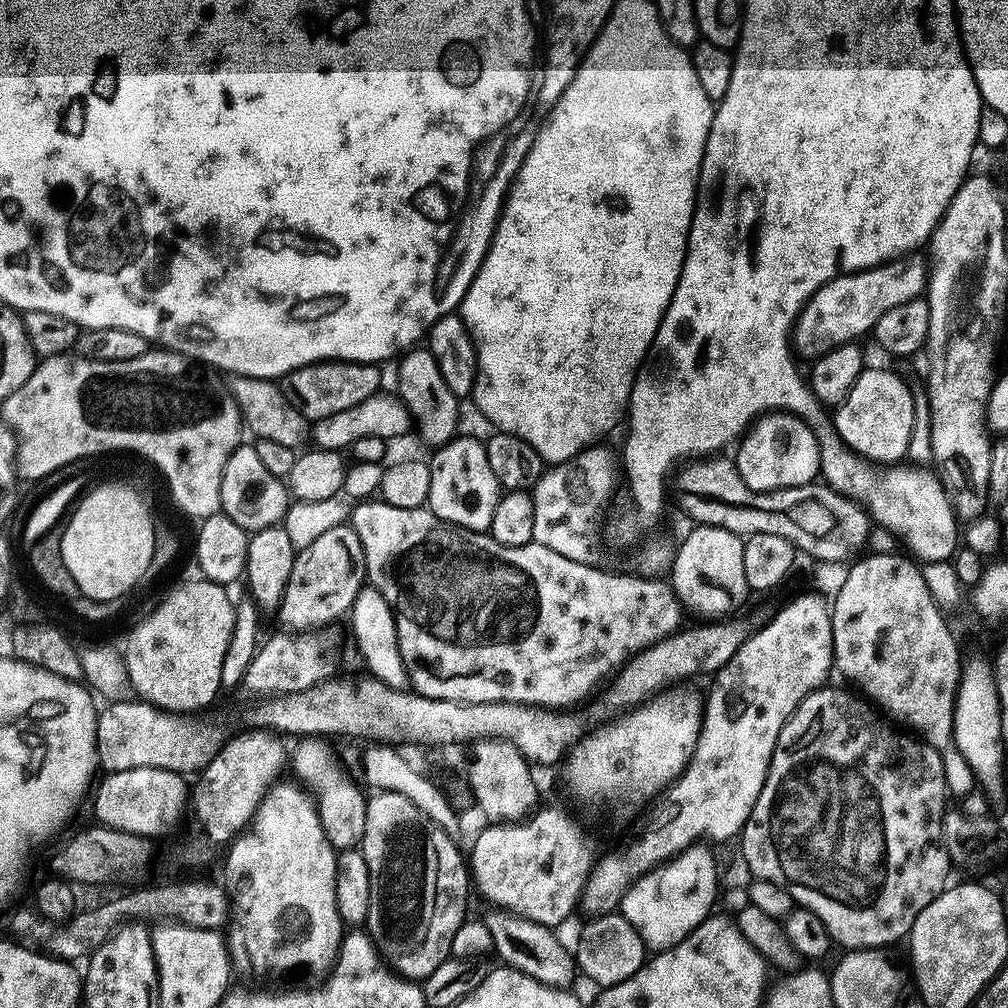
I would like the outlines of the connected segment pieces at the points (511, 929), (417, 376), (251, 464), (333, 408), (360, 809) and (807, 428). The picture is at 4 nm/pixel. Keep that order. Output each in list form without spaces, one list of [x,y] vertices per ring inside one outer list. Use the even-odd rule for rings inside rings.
[[[492,910],[489,916],[483,917],[483,922],[490,930],[492,943],[495,951],[500,951],[501,961],[508,962],[512,956],[512,951],[517,952],[515,967],[520,971],[532,976],[538,982],[548,984],[552,988],[571,989],[572,983],[578,977],[578,965],[576,957],[571,947],[567,948],[558,937],[555,936],[553,929],[546,924],[539,924],[533,920],[525,920],[524,917],[509,914],[503,910]]]
[[[413,346],[399,360],[400,365],[396,368],[396,384],[400,387],[398,396],[409,413],[414,415],[418,428],[420,424],[421,438],[431,446],[448,443],[458,432],[458,398],[450,394],[450,386],[442,382],[442,374],[438,371],[438,362],[434,362],[434,354],[426,346]]]
[[[241,446],[234,449],[226,466],[222,470],[222,482],[220,483],[220,512],[228,516],[238,526],[242,526],[245,532],[251,534],[261,532],[264,528],[275,528],[285,519],[290,505],[290,493],[285,481],[281,477],[270,474],[266,466],[262,466],[262,461],[258,459],[255,447]]]
[[[318,360],[303,364],[288,373],[286,392],[309,421],[328,420],[329,417],[348,410],[381,391],[378,369],[376,364],[364,364],[359,360]]]
[[[320,738],[301,739],[300,745],[296,748],[296,753],[291,753],[290,766],[298,775],[304,779],[303,787],[316,795],[314,805],[319,813],[320,826],[324,831],[324,837],[332,843],[332,847],[337,850],[352,850],[361,843],[364,834],[364,823],[366,813],[366,797],[360,793],[360,788],[352,780],[347,780],[340,773],[340,768],[336,765],[336,760],[332,757],[332,752],[323,744]]]
[[[772,410],[761,415],[739,441],[740,453],[734,456],[738,474],[753,494],[772,492],[775,488],[796,488],[799,484],[811,485],[820,470],[818,436],[812,433],[812,428],[806,421],[780,411]]]

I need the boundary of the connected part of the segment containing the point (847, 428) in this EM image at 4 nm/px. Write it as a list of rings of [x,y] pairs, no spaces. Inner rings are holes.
[[[865,367],[864,372],[854,382],[848,391],[848,396],[836,409],[835,435],[843,438],[853,451],[865,459],[885,466],[895,465],[908,452],[908,443],[912,440],[912,427],[916,424],[916,404],[912,401],[912,392],[904,385],[900,376],[887,372],[884,368]]]

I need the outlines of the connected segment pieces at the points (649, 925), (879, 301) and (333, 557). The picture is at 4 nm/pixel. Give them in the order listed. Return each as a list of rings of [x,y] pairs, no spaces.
[[[695,842],[688,848],[683,848],[667,862],[653,868],[644,876],[637,877],[625,889],[624,896],[620,899],[619,911],[630,922],[630,926],[638,930],[645,949],[673,948],[686,939],[702,921],[707,920],[713,911],[712,903],[716,900],[716,860],[707,846],[709,847],[707,843]]]
[[[920,254],[893,260],[879,268],[841,274],[826,282],[805,302],[790,332],[790,344],[795,355],[819,358],[843,344],[859,341],[875,329],[878,318],[902,302],[917,299],[926,288],[926,260]]]
[[[348,522],[335,525],[297,551],[278,617],[292,630],[319,629],[319,624],[326,624],[351,609],[354,598],[365,585],[364,575],[364,551],[356,529]]]

